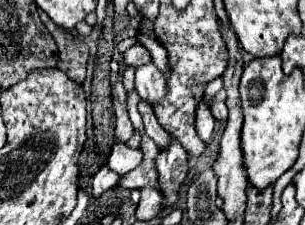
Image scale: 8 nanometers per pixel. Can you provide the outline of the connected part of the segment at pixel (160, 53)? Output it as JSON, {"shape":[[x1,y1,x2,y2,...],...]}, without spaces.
{"shape":[[140,34,136,40,138,40,138,44,142,44,142,46,150,52,152,62,154,62,162,72,168,72,168,54,166,54,166,48,162,48,162,44,160,44,154,36]]}

